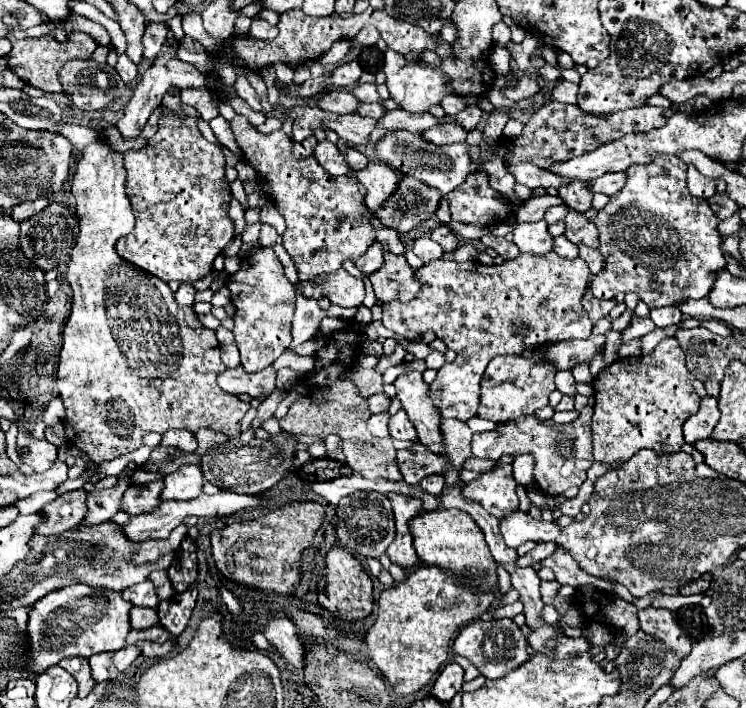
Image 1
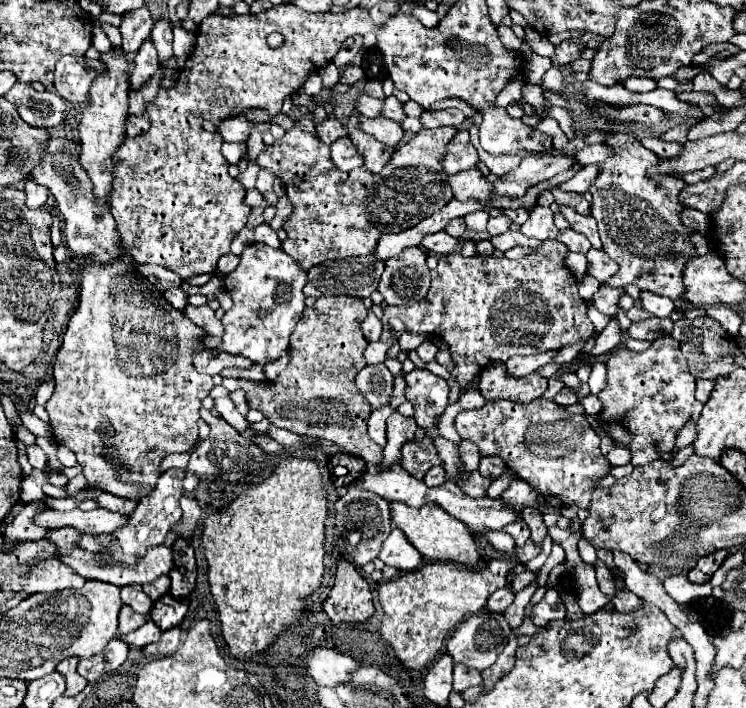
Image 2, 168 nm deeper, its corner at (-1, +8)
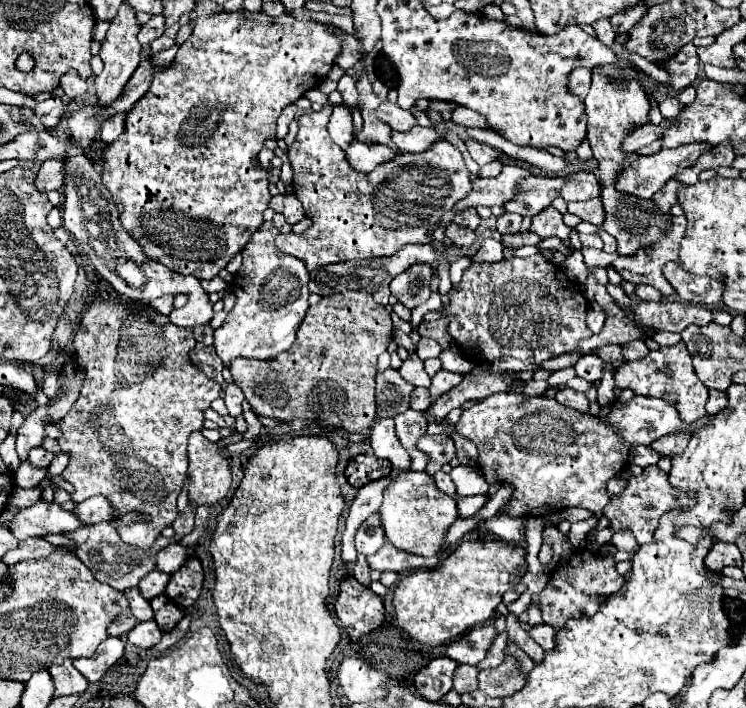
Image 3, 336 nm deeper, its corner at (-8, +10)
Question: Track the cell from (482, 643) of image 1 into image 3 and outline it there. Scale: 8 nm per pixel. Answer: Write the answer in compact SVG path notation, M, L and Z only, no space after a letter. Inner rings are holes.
M492 624L476 626L460 640L450 642L446 656L458 664L476 666L486 658L486 652L492 646L492 642L494 642L494 626Z

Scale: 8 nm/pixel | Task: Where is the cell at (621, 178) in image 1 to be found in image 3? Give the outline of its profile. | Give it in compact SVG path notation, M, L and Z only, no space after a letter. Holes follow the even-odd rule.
M528 176L522 178L516 186L516 194L512 200L504 202L502 208L506 212L516 212L520 216L536 216L544 208L552 204L552 200L558 196L560 188L568 182L568 176L564 178L540 178L540 176Z

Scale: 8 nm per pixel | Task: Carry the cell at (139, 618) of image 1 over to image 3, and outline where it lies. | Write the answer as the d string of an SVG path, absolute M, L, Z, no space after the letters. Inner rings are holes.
M126 608L124 612L120 612L118 618L114 618L114 622L108 626L108 636L118 636L118 638L124 638L128 634L128 630L134 626L134 618L130 614L130 610Z

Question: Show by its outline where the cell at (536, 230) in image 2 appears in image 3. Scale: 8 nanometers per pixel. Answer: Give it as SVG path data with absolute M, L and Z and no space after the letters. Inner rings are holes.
M548 206L546 210L542 210L542 214L534 216L530 230L534 230L536 234L540 234L542 238L558 236L560 240L568 238L568 234L570 234L570 228L562 222L562 214L556 208L552 208L552 206Z

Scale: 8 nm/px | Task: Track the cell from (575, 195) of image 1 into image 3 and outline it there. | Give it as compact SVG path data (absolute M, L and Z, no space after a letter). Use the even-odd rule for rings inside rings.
M590 198L584 202L568 202L568 212L576 214L578 218L592 222L592 224L602 224L604 222L604 206L602 206L602 198Z

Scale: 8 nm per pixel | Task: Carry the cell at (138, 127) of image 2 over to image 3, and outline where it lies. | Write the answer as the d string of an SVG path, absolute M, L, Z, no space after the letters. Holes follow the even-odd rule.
M122 112L122 114L114 114L112 118L104 120L102 126L100 126L98 140L104 142L104 144L114 142L114 138L116 138L118 134L122 134L122 118L124 118L124 112Z

